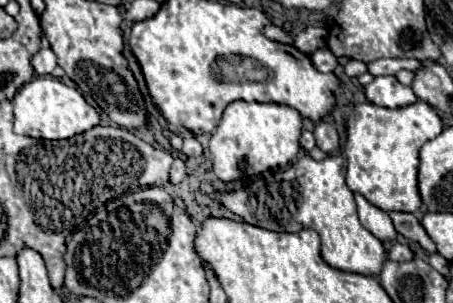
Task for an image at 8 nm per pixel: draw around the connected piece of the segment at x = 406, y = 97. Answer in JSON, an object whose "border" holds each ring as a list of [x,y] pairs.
{"border":[[[377,76],[365,88],[365,94],[369,102],[385,108],[401,108],[417,102],[415,92],[409,86],[403,86],[395,76]]]}

